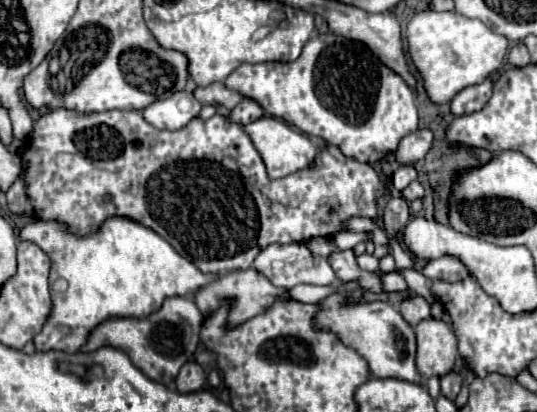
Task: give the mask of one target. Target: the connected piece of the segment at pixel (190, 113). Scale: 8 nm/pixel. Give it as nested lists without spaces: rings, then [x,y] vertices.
[[[178,91],[170,99],[148,105],[142,111],[142,115],[150,125],[158,129],[174,131],[174,129],[186,127],[186,123],[198,117],[200,109],[202,109],[202,103],[198,103],[190,91]]]

